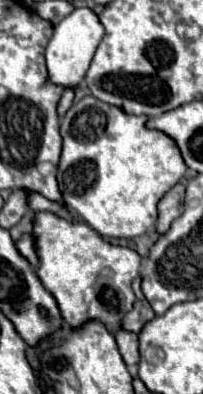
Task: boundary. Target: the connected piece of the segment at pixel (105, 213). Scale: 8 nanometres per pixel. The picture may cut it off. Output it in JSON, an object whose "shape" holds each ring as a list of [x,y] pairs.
{"shape":[[[85,95],[77,103],[73,103],[61,119],[63,153],[57,169],[59,191],[65,205],[75,209],[83,217],[83,221],[103,237],[131,239],[147,233],[149,227],[157,223],[159,199],[187,173],[187,165],[175,141],[163,131],[145,127],[147,119],[149,117],[143,115],[123,113],[123,109],[115,109],[115,105],[107,105],[91,95]]]}

